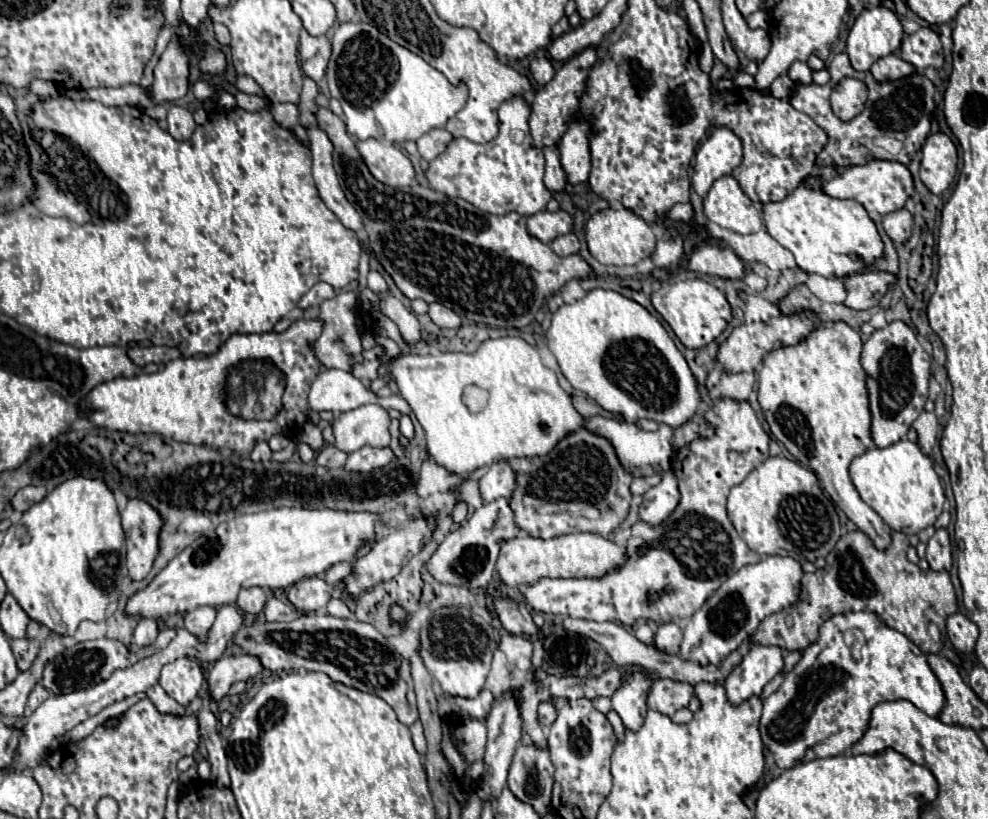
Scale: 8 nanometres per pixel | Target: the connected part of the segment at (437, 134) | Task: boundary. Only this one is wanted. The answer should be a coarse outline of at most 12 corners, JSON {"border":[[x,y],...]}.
{"border":[[436,128],[416,140],[420,156],[430,162],[446,150],[452,136]]}

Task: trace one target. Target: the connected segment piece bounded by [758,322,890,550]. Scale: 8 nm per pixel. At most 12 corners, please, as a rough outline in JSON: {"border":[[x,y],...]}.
{"border":[[816,324],[758,372],[774,438],[878,550],[850,462],[872,448],[860,332]]}

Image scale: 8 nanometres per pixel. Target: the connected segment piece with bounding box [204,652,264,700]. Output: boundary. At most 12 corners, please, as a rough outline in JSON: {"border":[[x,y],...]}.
{"border":[[250,654],[224,656],[208,674],[204,698],[220,700],[264,668]]}

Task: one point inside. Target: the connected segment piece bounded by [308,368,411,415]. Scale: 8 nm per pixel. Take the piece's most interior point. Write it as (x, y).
(335, 390)

